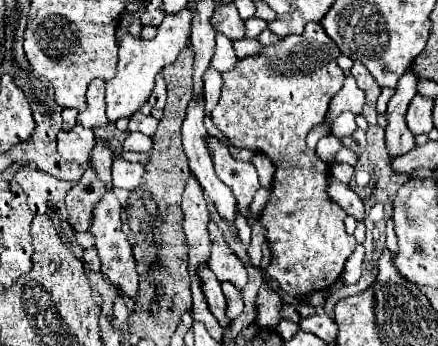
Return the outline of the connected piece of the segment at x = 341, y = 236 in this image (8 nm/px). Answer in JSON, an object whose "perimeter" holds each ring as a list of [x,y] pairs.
{"perimeter":[[[308,23],[304,33],[288,35],[280,43],[266,45],[258,55],[246,57],[238,61],[232,71],[222,73],[222,95],[218,105],[212,109],[212,121],[228,139],[228,145],[260,153],[276,167],[270,199],[260,211],[258,219],[266,229],[266,241],[272,251],[272,261],[266,267],[266,273],[272,279],[278,279],[280,287],[292,297],[308,295],[334,285],[344,271],[346,259],[356,249],[356,239],[344,231],[344,209],[326,193],[330,179],[328,163],[316,155],[316,149],[306,145],[306,135],[316,125],[324,123],[328,105],[344,83],[344,73],[336,65],[338,55],[340,51],[336,49],[336,43],[326,37],[322,25]]]}

